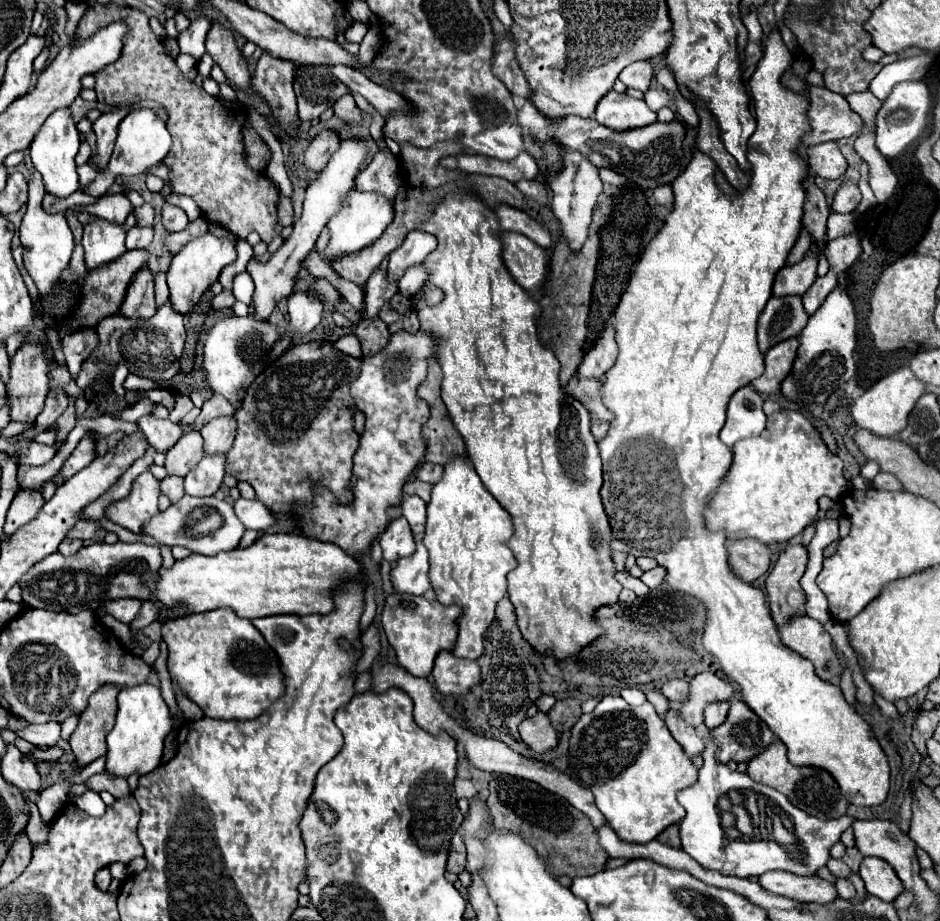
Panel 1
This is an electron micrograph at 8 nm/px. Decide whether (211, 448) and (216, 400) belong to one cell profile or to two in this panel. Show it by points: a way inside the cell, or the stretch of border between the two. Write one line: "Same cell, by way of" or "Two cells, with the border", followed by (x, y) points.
Two cells, with the border (200, 431), (210, 420), (222, 416), (229, 416), (235, 413)

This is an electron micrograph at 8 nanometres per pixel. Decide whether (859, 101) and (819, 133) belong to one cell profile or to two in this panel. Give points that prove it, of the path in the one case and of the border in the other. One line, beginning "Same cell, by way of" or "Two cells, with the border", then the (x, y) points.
Two cells, with the border (846, 97), (846, 100), (850, 103), (850, 108), (862, 117), (865, 125)

